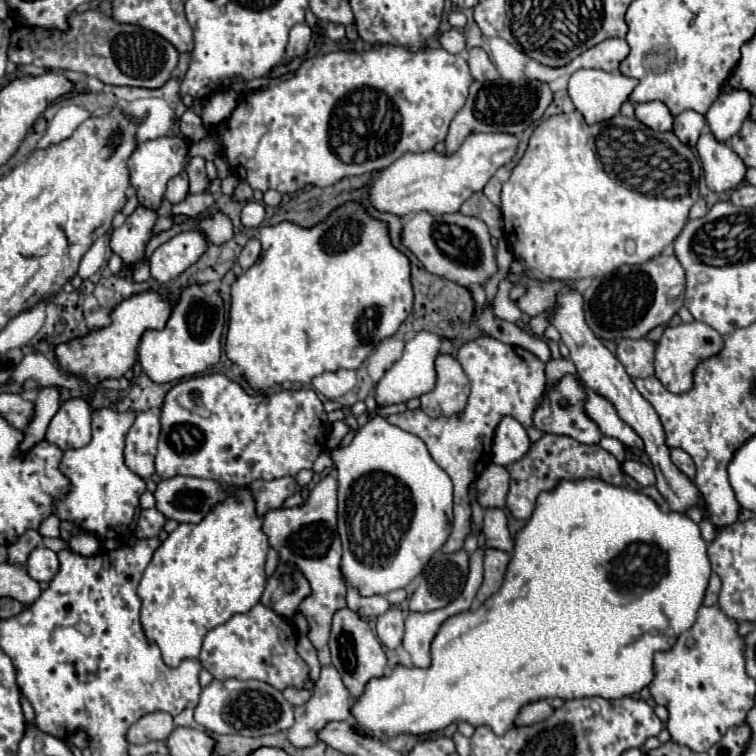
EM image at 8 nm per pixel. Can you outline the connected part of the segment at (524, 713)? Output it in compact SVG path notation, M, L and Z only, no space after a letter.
M544 699L534 701L534 703L528 703L526 707L520 709L520 713L516 717L516 725L532 725L536 721L548 719L552 713L554 713L554 709Z

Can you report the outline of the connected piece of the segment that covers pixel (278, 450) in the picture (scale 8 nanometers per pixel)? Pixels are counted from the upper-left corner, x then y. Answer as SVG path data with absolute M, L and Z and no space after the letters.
M222 373L200 375L174 385L160 409L160 439L156 455L156 473L162 479L190 475L214 479L236 487L250 485L256 479L278 479L296 475L302 469L312 469L316 457L324 451L324 435L330 427L324 405L312 389L278 391L272 395L250 395L242 385Z

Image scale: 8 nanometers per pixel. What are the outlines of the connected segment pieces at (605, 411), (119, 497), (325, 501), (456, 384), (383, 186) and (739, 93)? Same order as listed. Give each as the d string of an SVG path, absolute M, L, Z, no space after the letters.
M586 389L586 393L588 393L586 413L598 423L602 435L614 437L614 439L622 441L622 443L628 445L628 447L644 449L642 439L636 435L636 431L634 431L628 423L624 423L624 421L618 417L614 405L612 405L608 399L600 397L600 395L594 393L592 389Z
M100 409L92 413L92 441L80 449L68 449L62 457L62 473L72 481L72 491L66 499L56 503L54 513L62 521L72 521L78 527L94 533L96 537L120 539L126 535L128 525L136 513L140 495L146 491L142 477L136 477L124 465L124 437L132 427L136 413L120 413L114 409Z
M328 475L324 477L308 495L308 499L292 509L272 509L264 517L264 533L270 539L270 545L278 551L280 561L294 563L296 569L308 577L312 585L312 595L306 597L298 611L302 611L310 623L310 641L318 649L322 665L330 663L328 651L328 633L332 627L332 613L346 605L348 585L344 581L340 561L342 561L342 543L336 531L338 507L336 507L338 481Z
M440 355L436 359L436 373L436 389L420 397L420 409L428 417L462 413L468 401L470 381L464 375L460 363L450 355Z
M472 133L462 147L446 157L436 151L406 153L390 167L374 175L370 199L378 211L388 211L398 217L410 213L456 213L460 205L476 191L482 191L498 167L510 163L518 149L518 137L510 133Z
M744 89L720 93L720 97L710 105L706 113L706 123L714 139L726 143L732 135L736 135L750 113L750 107L752 107L752 97Z

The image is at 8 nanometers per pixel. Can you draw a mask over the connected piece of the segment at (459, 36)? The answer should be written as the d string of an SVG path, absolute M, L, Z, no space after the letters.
M450 29L450 31L446 31L446 33L440 35L440 45L448 53L462 53L466 49L466 37L458 29Z

